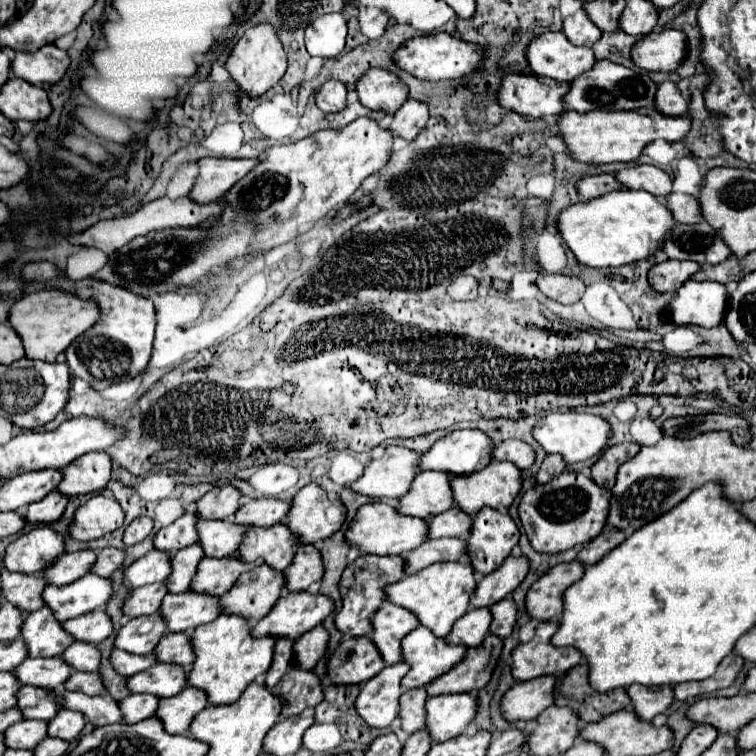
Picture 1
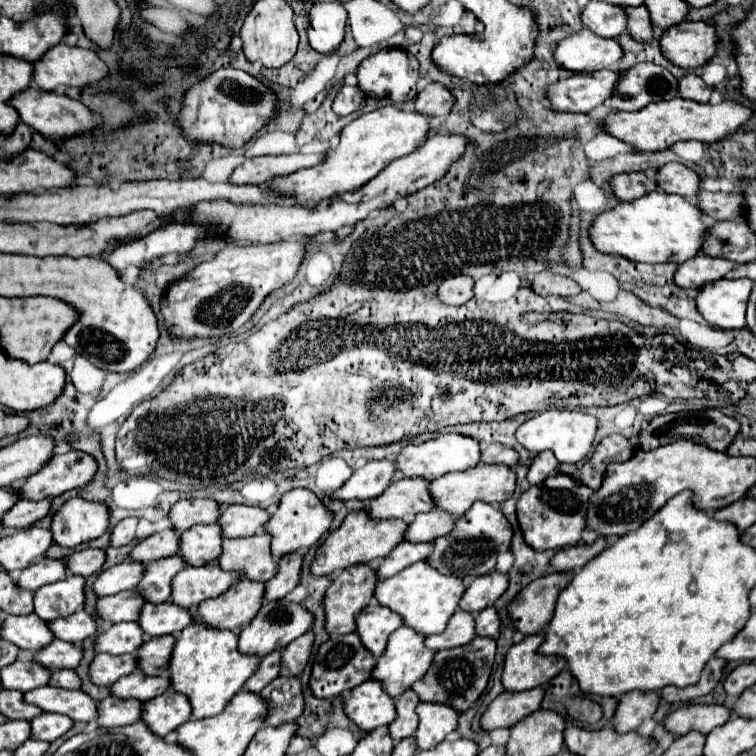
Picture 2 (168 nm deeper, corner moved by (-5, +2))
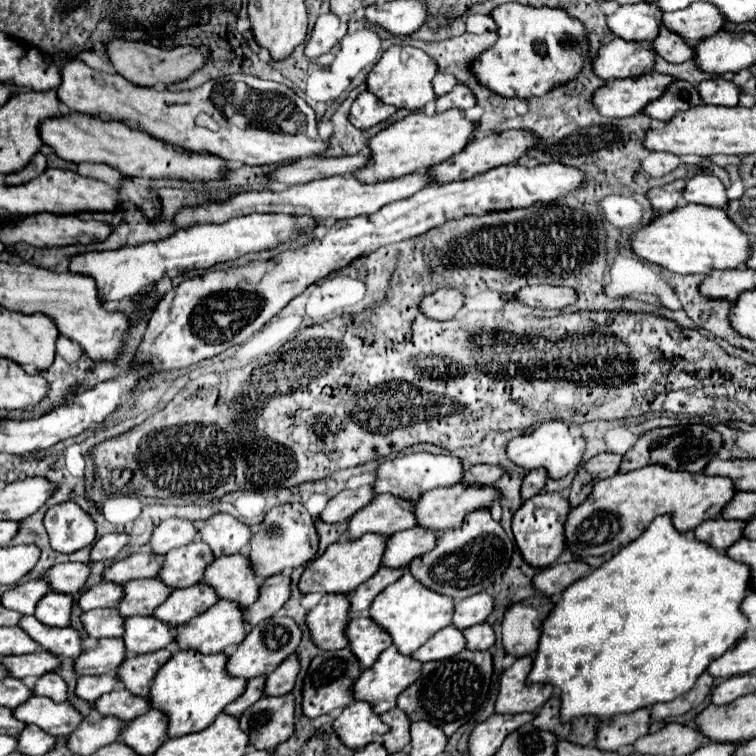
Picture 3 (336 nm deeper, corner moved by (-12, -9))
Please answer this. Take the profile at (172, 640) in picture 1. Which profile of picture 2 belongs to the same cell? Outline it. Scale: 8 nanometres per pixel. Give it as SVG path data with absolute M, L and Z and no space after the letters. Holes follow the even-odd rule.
M173 635L151 637L137 651L139 669L145 675L167 675L167 671L169 671L169 657L173 653L173 645L175 645L175 637Z

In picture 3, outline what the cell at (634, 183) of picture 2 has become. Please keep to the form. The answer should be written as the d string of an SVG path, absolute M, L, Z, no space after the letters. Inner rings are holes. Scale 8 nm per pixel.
M674 180L666 186L652 188L652 190L648 190L648 200L652 202L652 206L658 212L670 212L684 202L684 198L682 198L684 186L686 186L686 180Z

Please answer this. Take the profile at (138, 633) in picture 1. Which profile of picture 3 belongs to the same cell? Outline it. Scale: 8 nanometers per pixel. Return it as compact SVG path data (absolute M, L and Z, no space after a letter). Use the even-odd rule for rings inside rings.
M100 638L94 650L84 650L74 660L74 672L78 676L98 676L106 672L116 672L126 656L122 638Z

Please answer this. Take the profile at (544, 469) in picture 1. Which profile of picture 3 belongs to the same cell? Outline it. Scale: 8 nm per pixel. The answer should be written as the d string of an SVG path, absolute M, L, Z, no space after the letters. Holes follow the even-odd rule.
M538 468L538 470L530 470L524 480L522 480L522 488L520 488L520 496L522 500L528 500L536 494L540 494L544 490L544 484L546 484L548 476L546 476L546 470L544 468Z

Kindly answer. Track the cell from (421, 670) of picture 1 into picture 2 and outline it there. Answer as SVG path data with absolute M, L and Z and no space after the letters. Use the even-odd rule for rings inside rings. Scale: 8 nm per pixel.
M399 627L393 637L389 637L387 651L377 659L377 665L373 669L373 679L381 681L391 697L399 697L403 691L407 691L413 681L419 681L425 675L425 669L429 669L433 661L433 649L425 647L425 635L409 629L409 627Z

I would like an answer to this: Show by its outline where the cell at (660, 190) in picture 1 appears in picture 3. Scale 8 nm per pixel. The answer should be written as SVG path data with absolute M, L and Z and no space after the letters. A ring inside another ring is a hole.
M698 174L690 178L684 190L684 198L688 202L706 204L706 206L718 206L718 208L728 206L724 184L716 176L710 176L710 174Z

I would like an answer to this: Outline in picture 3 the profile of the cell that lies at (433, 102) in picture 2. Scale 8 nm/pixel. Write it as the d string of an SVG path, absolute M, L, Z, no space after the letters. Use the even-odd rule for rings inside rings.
M458 84L452 92L440 96L436 100L436 112L444 112L448 108L460 108L460 110L468 110L476 104L476 96L470 92L470 88L466 84Z

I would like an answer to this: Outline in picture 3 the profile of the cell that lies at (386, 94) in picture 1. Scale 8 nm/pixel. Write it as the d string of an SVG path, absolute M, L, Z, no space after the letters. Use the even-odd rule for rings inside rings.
M390 46L378 64L368 74L368 90L378 96L384 104L394 104L396 108L422 110L428 102L436 100L432 90L432 78L436 76L436 60L432 60L424 50L414 46Z

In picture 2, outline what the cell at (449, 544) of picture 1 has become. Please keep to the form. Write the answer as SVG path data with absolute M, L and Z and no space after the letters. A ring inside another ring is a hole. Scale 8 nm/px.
M403 541L381 561L381 565L377 567L377 573L381 579L387 579L417 561L425 561L429 557L429 553L433 553L433 543Z

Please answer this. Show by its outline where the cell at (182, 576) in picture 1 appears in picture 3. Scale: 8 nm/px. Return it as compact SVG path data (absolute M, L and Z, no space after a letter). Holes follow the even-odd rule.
M158 578L130 580L124 584L124 596L118 612L120 616L152 616L154 608L160 606L170 592L172 590Z

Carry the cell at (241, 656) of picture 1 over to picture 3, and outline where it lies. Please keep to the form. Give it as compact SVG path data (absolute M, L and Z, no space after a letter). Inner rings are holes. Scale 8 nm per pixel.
M176 652L156 674L148 702L158 708L168 718L168 738L178 738L184 734L200 732L214 722L214 718L224 710L226 704L234 702L246 688L246 680L232 678L224 670L226 656L220 654L200 654L200 652Z

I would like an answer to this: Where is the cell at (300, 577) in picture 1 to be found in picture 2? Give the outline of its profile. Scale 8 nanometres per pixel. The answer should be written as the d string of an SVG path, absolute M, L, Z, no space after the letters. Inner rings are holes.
M289 553L281 557L277 575L265 585L265 599L283 599L291 589L295 589L301 581L301 567L303 567L301 553Z

